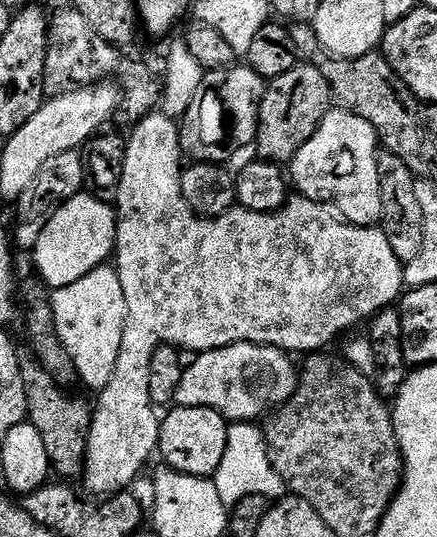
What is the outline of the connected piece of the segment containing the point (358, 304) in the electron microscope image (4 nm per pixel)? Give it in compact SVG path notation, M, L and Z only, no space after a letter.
M154 112L142 118L132 127L133 135L126 141L123 176L119 180L119 196L115 203L117 211L117 245L115 247L115 269L119 284L123 284L123 296L127 296L127 324L123 328L123 344L119 344L119 360L115 360L115 372L111 380L96 395L97 406L92 407L93 419L89 425L89 439L85 453L83 479L85 486L93 496L112 496L128 491L129 486L141 474L141 469L149 462L152 454L156 455L161 441L161 423L158 411L151 400L151 356L160 346L176 346L182 351L204 352L218 350L224 346L234 346L240 342L253 342L256 346L274 346L277 350L294 352L321 352L328 342L333 342L344 330L357 326L360 322L368 323L373 315L392 307L402 297L405 286L405 268L402 262L391 252L384 230L377 226L357 226L346 222L328 202L316 202L300 196L290 197L281 210L274 214L251 212L234 208L218 218L202 218L187 204L181 191L181 172L183 155L181 152L181 131L178 123L168 119L163 113Z

